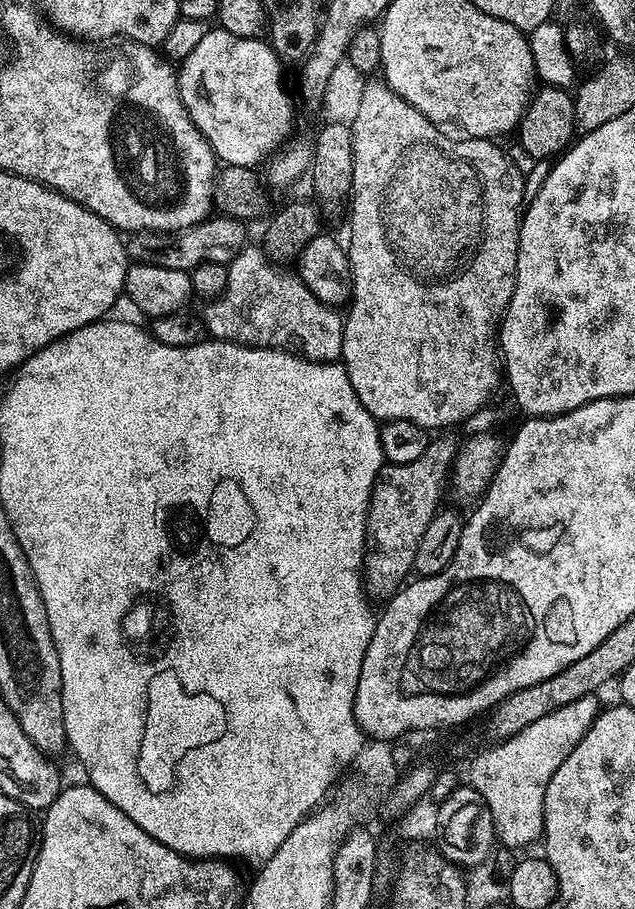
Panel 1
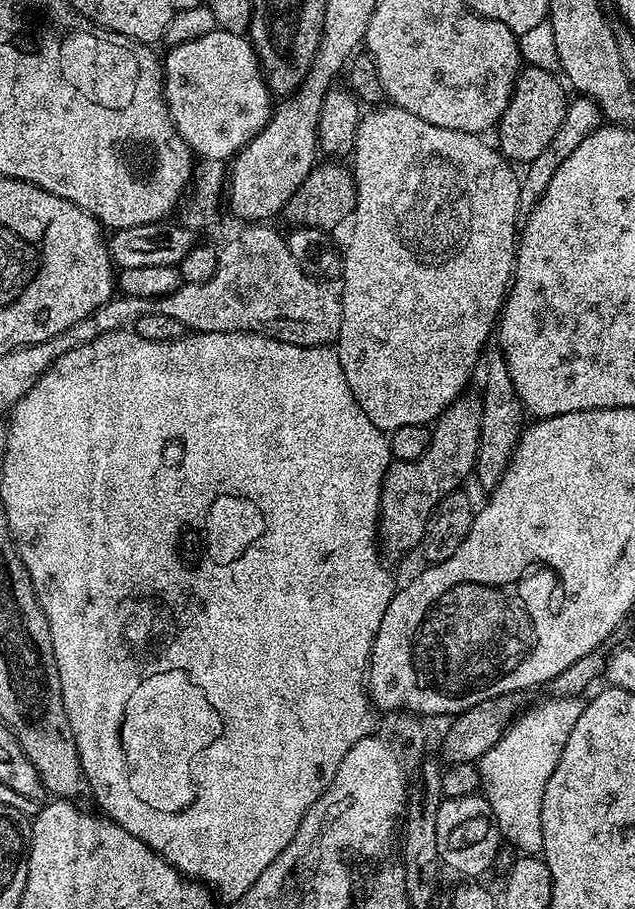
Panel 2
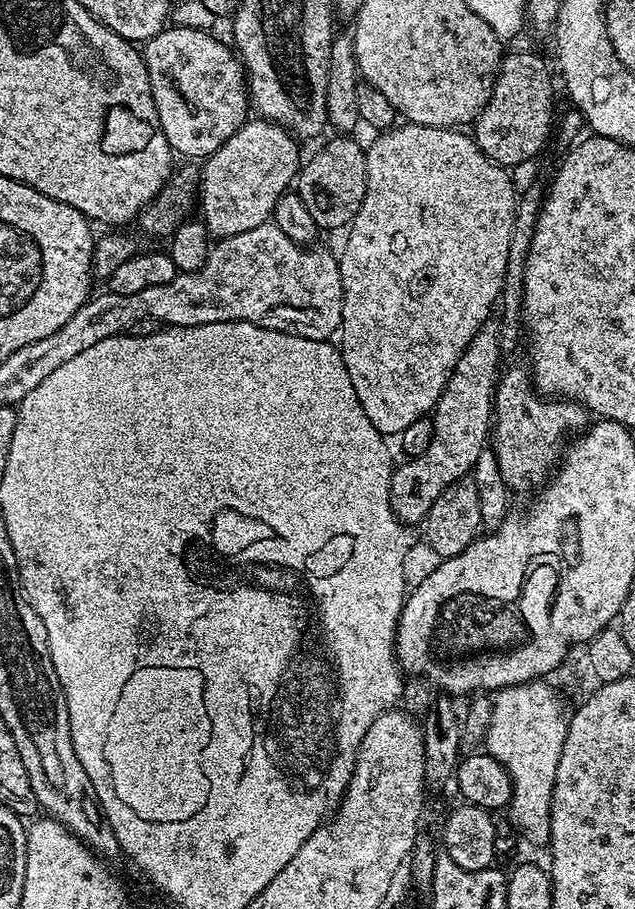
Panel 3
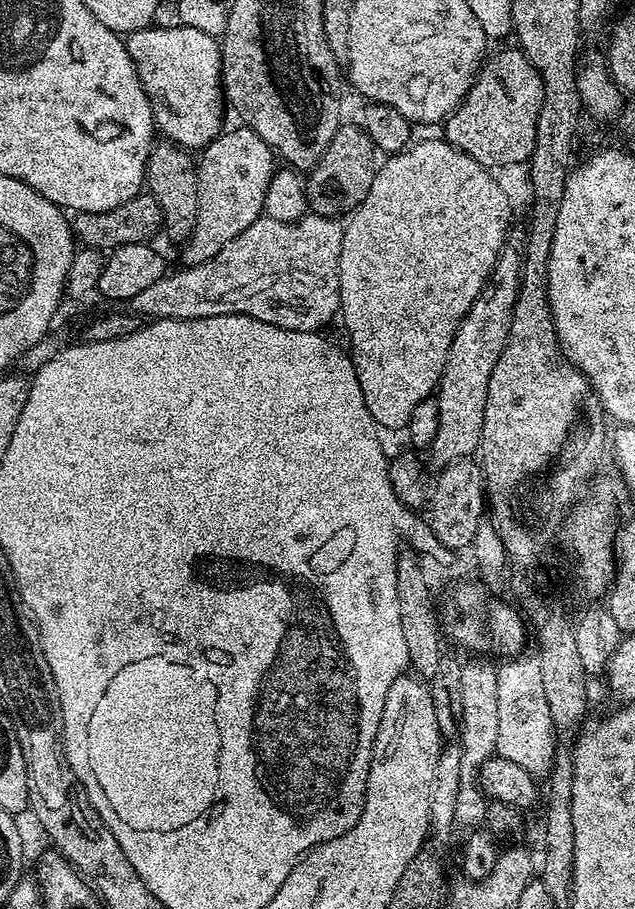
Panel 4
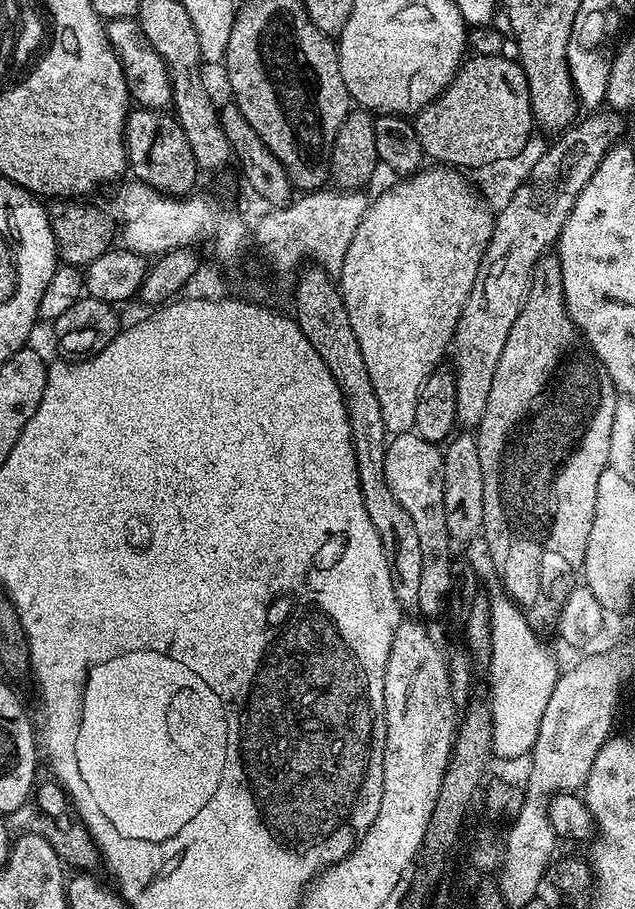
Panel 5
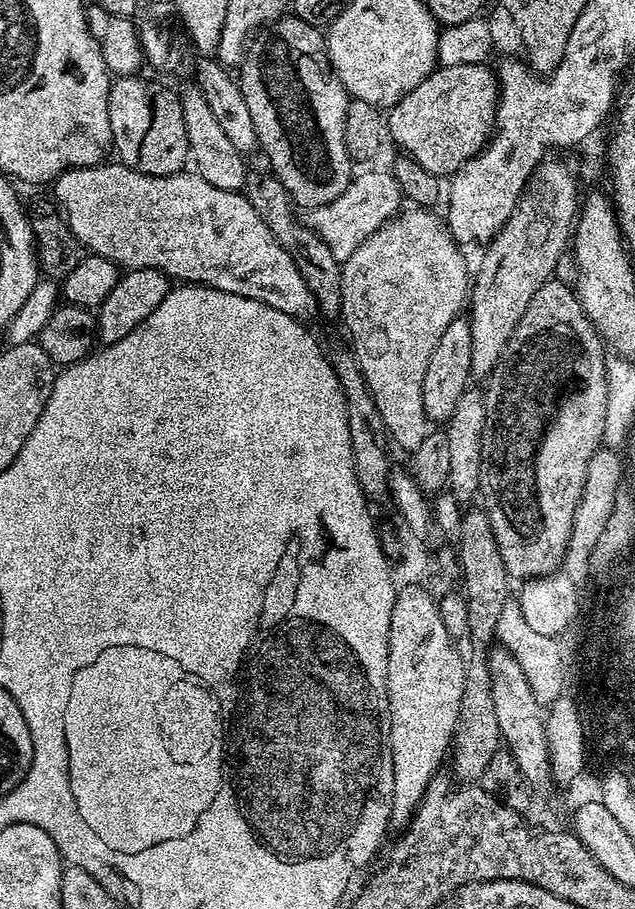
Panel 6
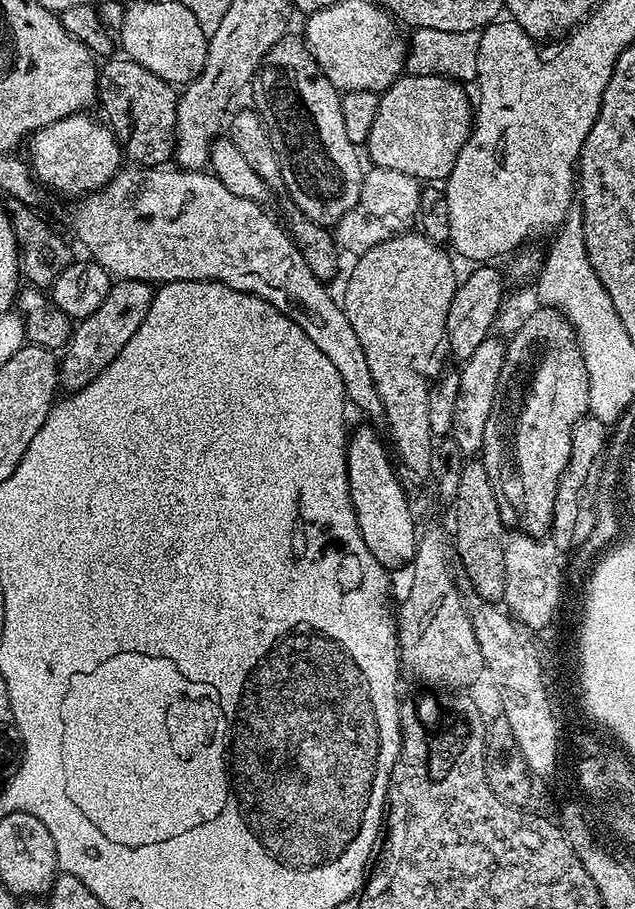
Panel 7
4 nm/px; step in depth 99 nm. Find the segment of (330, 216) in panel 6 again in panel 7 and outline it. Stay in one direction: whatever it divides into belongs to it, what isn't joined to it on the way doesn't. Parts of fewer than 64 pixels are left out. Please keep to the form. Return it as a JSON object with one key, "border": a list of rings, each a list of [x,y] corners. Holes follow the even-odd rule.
{"border":[[[375,166],[369,167],[364,174],[362,194],[358,202],[334,225],[334,239],[337,245],[345,253],[348,251],[356,252],[355,254],[363,254],[374,246],[378,246],[395,236],[411,233],[420,215],[421,191],[421,181],[414,179],[410,174],[398,174],[398,170],[386,170],[385,168],[377,168]]]}

